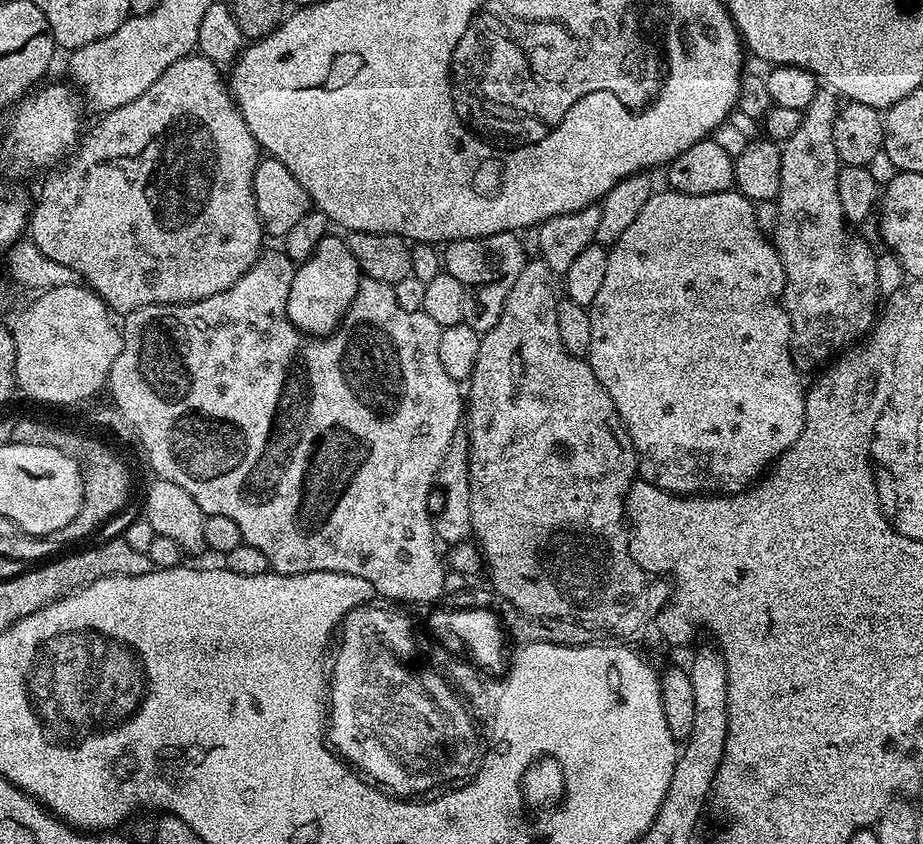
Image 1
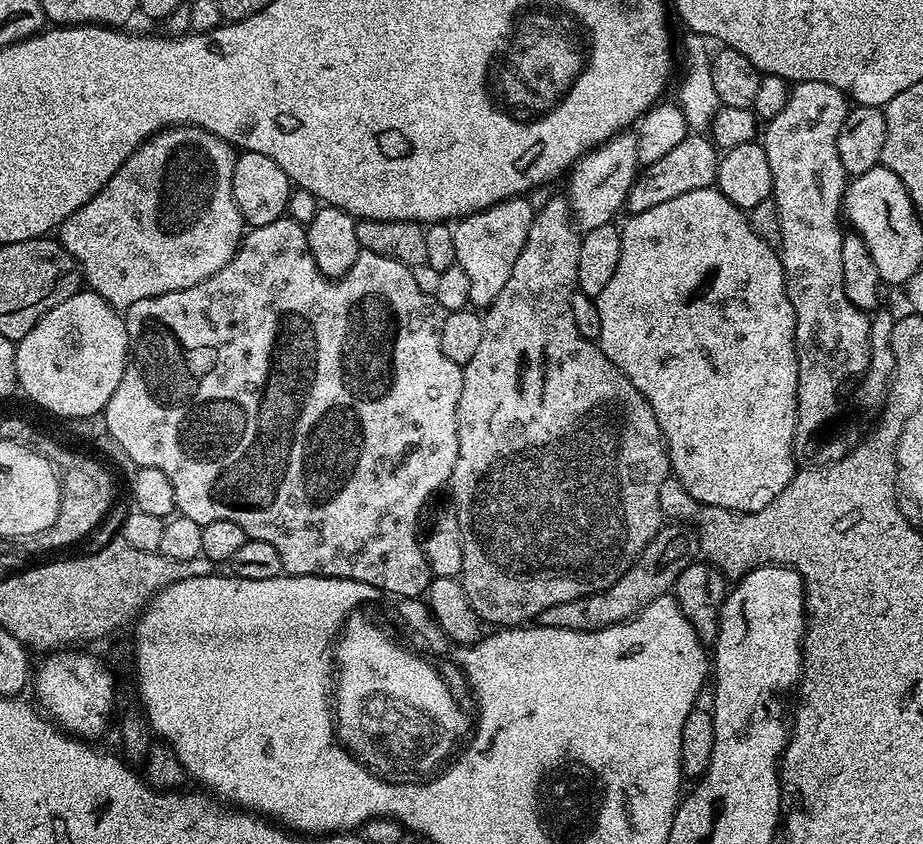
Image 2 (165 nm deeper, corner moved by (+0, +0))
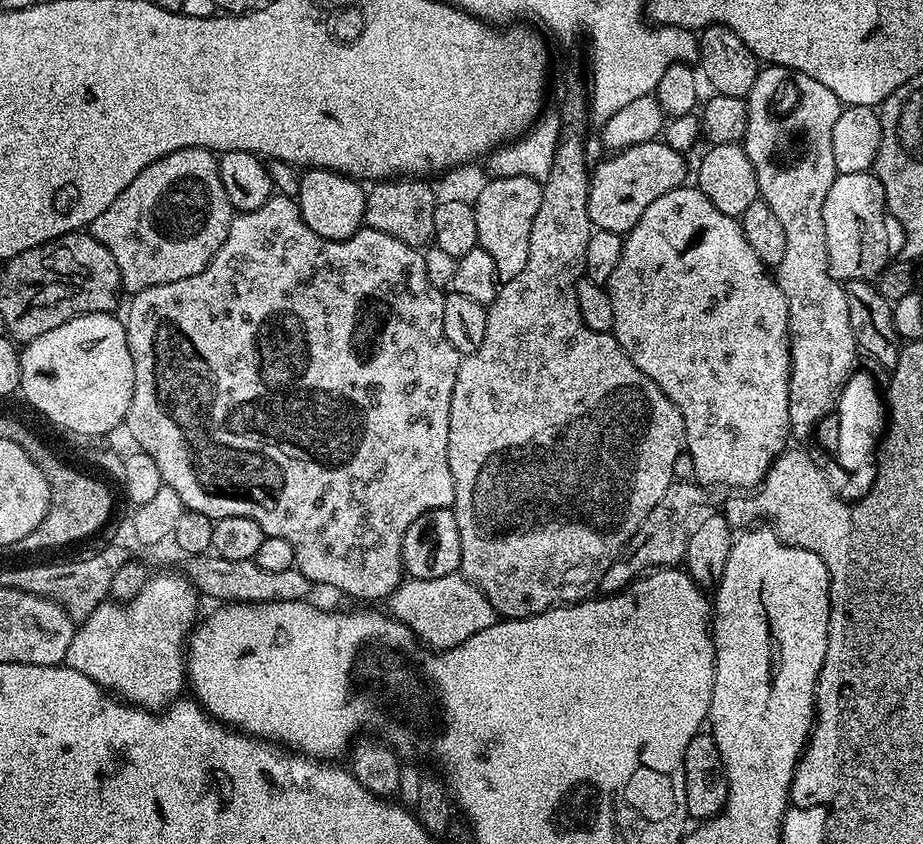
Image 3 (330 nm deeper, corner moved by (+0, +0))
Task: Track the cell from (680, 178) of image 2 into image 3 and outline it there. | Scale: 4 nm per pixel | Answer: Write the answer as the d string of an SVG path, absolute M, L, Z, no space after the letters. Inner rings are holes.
M659 139L635 144L629 148L619 149L600 165L593 167L589 178L589 222L593 229L601 228L627 234L631 228L646 214L650 202L662 198L670 190L681 187L684 180L689 179L690 164L686 161L685 153L674 150L669 144Z

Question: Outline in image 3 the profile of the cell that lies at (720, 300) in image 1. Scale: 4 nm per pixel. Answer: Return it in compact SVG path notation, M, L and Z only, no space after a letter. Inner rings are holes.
M681 186L662 194L662 198L650 202L646 214L638 218L638 222L624 236L622 258L618 258L618 270L607 282L608 297L614 308L614 322L611 333L622 346L622 350L646 374L646 378L654 381L664 391L666 398L678 406L684 423L684 443L686 455L690 461L690 472L701 485L725 484L728 490L752 490L764 481L764 475L772 468L772 463L785 451L790 440L788 419L790 418L790 370L792 355L788 341L788 311L786 298L776 285L775 275L754 254L750 242L746 242L746 234L742 234L742 226L735 216L722 214L706 194L702 194L695 186Z

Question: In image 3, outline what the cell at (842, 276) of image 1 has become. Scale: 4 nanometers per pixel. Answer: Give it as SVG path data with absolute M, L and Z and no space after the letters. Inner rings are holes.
M764 66L759 69L757 80L754 82L753 88L747 94L746 103L748 105L748 121L746 122L746 130L744 131L744 139L742 141L746 154L750 158L750 162L754 166L754 174L758 178L758 190L760 191L760 199L766 202L766 206L770 206L770 210L774 210L774 214L782 222L782 226L786 233L786 251L782 262L775 268L774 275L776 285L782 290L782 294L786 298L786 310L788 311L788 341L790 342L790 354L792 355L792 369L790 370L790 418L788 419L788 431L791 439L804 440L824 419L833 415L836 404L839 402L839 396L842 394L843 387L849 376L852 375L857 367L856 356L858 357L858 349L856 347L856 339L854 338L854 330L850 330L850 313L846 307L846 294L844 293L844 285L839 280L835 280L828 273L828 251L826 250L826 222L822 222L822 206L826 202L826 194L830 191L830 186L834 182L834 178L838 175L834 166L834 146L832 139L834 138L834 122L838 122L838 114L842 107L841 102L833 92L826 90L826 86L822 86L822 82L814 82L814 78L810 78L806 74L802 74L798 70L790 70L789 68L777 68L775 66Z

